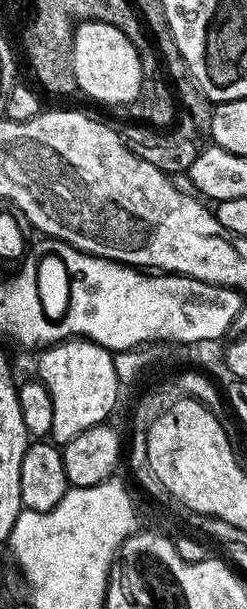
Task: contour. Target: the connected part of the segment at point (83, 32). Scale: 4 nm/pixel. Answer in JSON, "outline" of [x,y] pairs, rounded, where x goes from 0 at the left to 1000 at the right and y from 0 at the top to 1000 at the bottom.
{"outline":[[[348,33],[291,59],[291,113],[312,146],[421,171],[530,172],[583,146],[583,117],[530,59],[409,33]]]}

